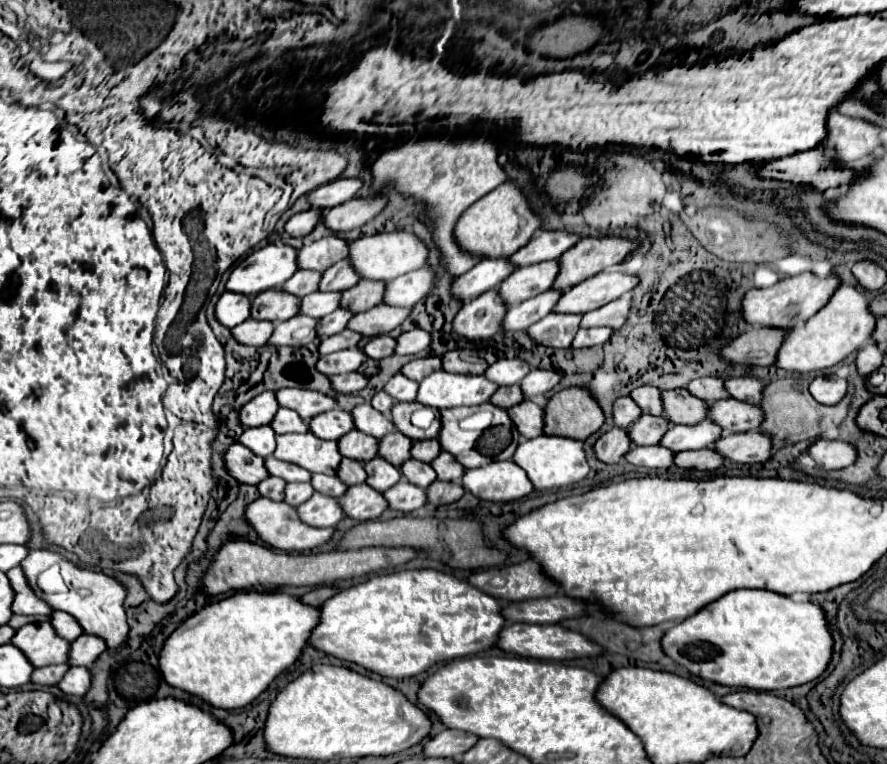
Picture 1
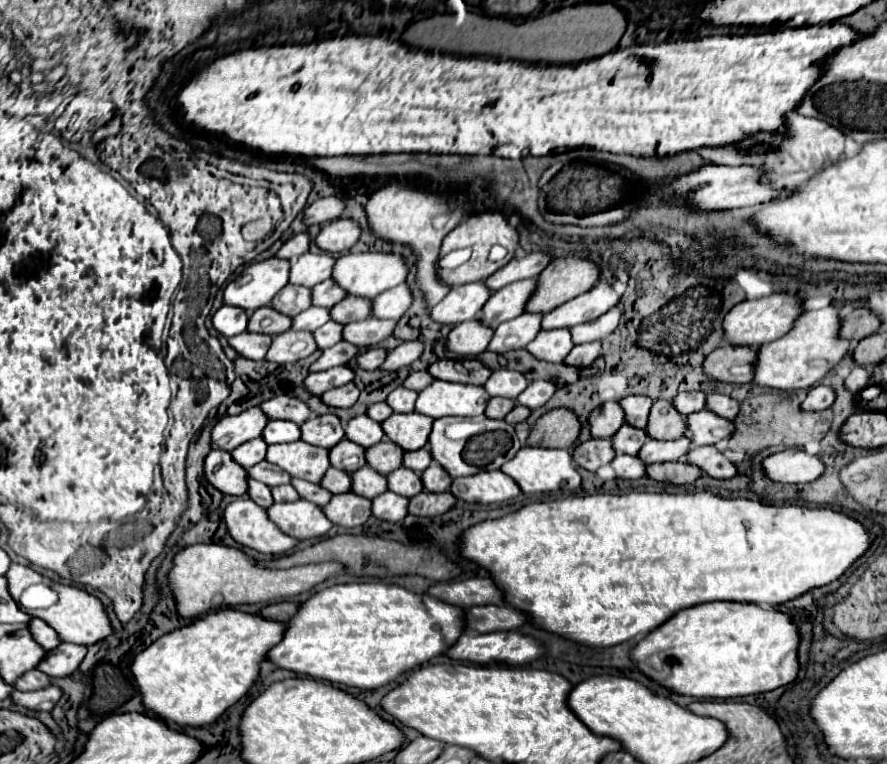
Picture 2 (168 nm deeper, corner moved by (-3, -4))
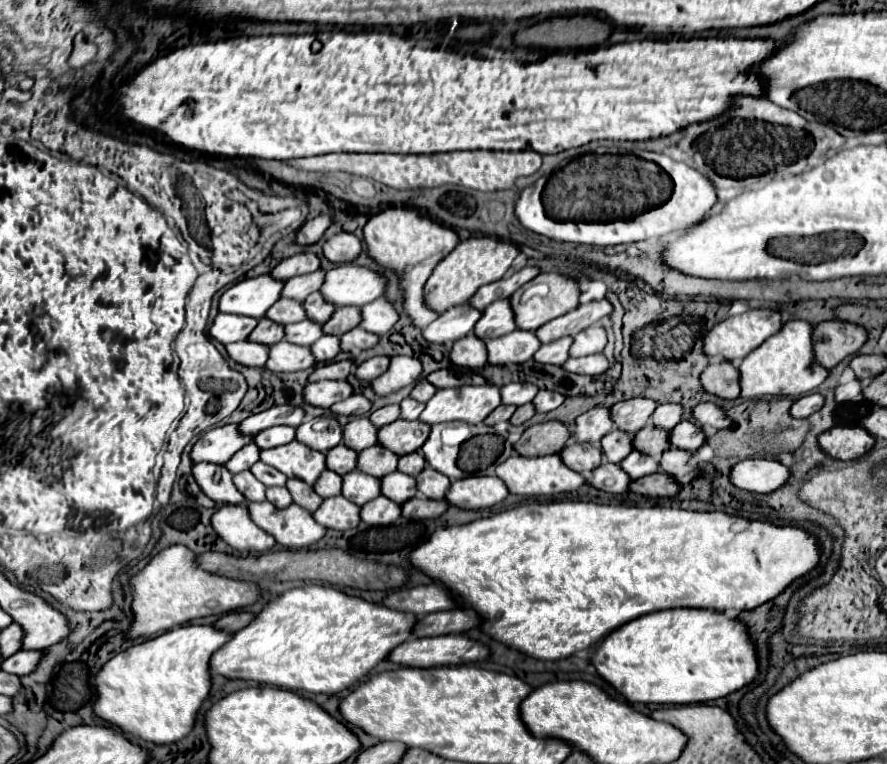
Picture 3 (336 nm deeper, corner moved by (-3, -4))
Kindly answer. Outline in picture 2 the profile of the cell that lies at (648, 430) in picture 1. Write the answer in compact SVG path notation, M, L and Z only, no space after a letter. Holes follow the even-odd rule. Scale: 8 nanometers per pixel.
M624 423L618 433L614 435L612 447L618 453L628 453L628 455L638 455L640 447L644 445L644 441L648 439L646 431L640 431L638 427L628 427L628 423Z

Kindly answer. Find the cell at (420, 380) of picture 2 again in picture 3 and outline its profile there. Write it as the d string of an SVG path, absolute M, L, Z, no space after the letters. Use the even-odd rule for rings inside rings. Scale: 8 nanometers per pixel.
M422 379L422 381L418 381L418 385L412 389L410 397L416 399L416 401L420 401L420 403L428 403L428 399L430 399L434 393L436 393L436 387L432 387L432 383L428 383L426 379Z

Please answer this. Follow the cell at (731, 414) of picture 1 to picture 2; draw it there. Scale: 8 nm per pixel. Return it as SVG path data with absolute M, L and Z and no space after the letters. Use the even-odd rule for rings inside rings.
M702 409L688 415L688 431L692 431L692 445L722 445L732 439L732 421L720 419L714 411Z

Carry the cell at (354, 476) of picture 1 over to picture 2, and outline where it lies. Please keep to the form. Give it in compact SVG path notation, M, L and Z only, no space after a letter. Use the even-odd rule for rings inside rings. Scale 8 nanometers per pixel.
M330 467L320 485L330 493L348 493L352 489L352 477L340 469Z

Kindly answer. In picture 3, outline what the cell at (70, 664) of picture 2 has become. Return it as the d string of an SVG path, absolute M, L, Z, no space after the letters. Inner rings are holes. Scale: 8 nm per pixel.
M16 651L14 655L4 659L2 671L8 671L12 675L28 675L30 671L34 671L40 657L42 657L40 651Z

